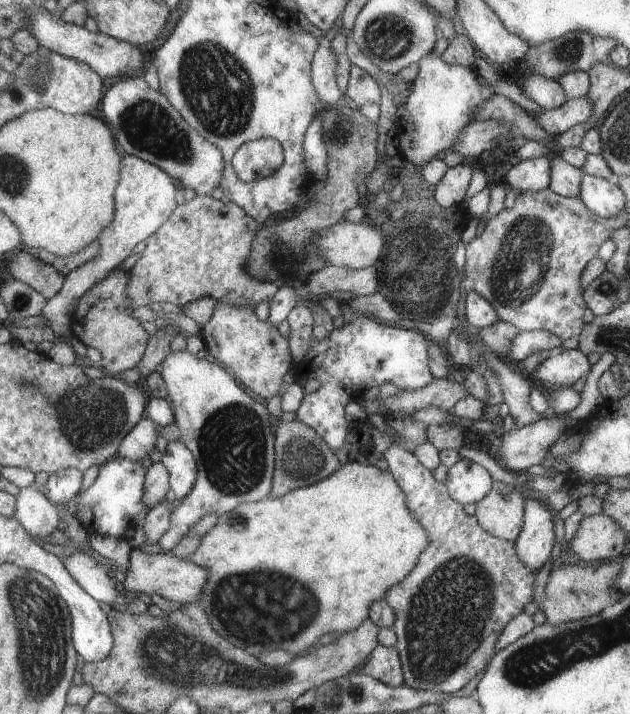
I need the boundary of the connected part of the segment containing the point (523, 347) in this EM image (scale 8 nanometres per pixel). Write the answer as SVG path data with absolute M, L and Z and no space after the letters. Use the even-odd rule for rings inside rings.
M547 330L520 331L512 339L508 357L516 362L522 362L531 354L550 350L555 346L561 346L561 344L561 338Z

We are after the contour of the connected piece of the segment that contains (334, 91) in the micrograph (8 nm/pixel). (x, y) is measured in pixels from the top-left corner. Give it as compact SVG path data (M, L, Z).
M324 43L317 50L312 62L312 79L317 93L328 107L336 105L342 98L343 92L336 78L337 58L333 48Z

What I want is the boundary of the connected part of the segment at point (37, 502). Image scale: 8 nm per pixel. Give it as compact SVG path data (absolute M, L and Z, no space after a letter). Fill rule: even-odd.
M21 488L16 497L14 518L22 523L28 534L41 542L50 536L62 518L58 508L39 491L39 488Z

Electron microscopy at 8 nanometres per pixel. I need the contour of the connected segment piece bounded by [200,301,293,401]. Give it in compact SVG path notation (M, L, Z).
M216 301L212 318L201 328L200 336L206 352L216 358L216 362L227 367L252 393L262 400L270 400L282 388L282 376L290 370L292 357L288 350L288 340L274 328L273 323L262 321L256 311L247 305L238 307Z

